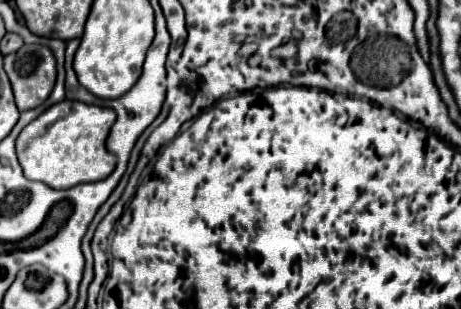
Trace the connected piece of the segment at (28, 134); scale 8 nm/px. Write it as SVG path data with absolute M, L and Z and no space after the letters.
M61 101L31 121L17 139L17 157L29 181L41 181L53 189L69 189L79 183L101 181L115 169L115 157L107 151L105 141L115 111L87 105L81 101Z

